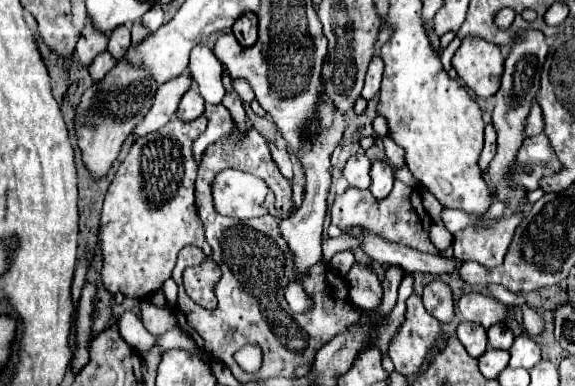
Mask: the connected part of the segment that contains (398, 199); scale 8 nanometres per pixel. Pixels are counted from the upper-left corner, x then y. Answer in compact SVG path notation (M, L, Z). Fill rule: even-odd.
M399 180L395 182L391 194L385 200L375 200L369 190L349 188L345 194L335 198L333 208L331 208L331 222L335 226L339 226L341 230L345 230L347 226L353 226L353 224L367 226L369 230L375 230L375 234L379 234L391 242L399 242L399 244L411 246L411 248L427 252L427 254L439 254L439 250L433 246L431 236L429 236L429 228L433 222L421 204L421 196L417 194L415 188L411 188Z

